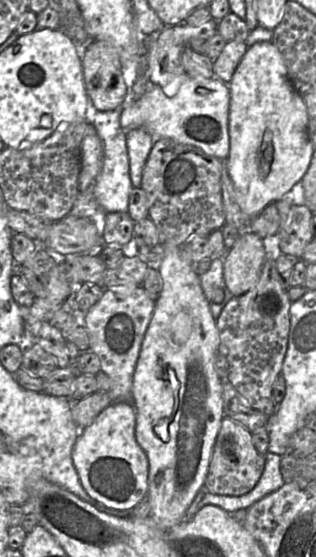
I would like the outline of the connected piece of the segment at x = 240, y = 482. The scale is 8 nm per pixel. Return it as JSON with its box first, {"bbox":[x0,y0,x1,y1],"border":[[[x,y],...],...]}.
{"bbox":[204,416,266,496],"border":[[[228,416],[222,419],[217,435],[204,488],[223,496],[242,496],[250,492],[258,483],[266,462],[266,456],[257,452],[252,433]]]}

